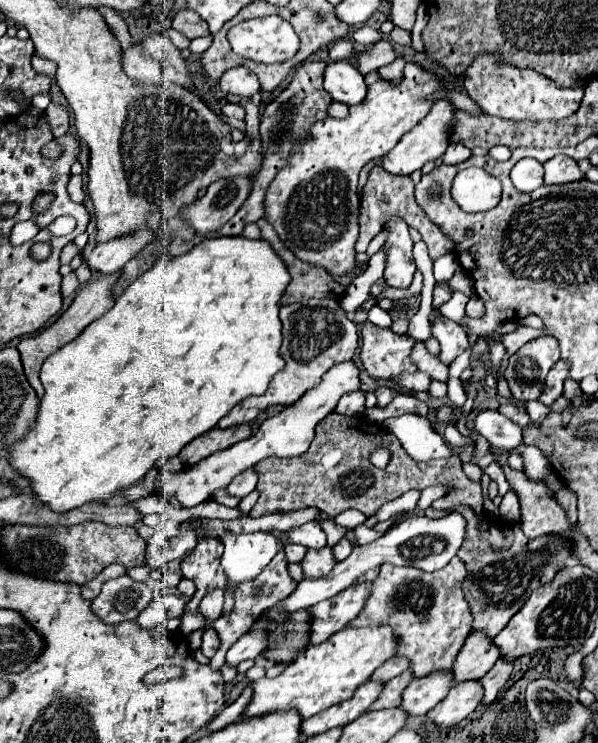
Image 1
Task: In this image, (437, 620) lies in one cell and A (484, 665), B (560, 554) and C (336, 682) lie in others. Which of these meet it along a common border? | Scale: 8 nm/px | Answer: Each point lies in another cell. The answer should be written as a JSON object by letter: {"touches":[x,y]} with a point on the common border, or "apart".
{"A":{"touches":[461,649]},"B":{"touches":[464,591]},"C":{"touches":[377,625]}}

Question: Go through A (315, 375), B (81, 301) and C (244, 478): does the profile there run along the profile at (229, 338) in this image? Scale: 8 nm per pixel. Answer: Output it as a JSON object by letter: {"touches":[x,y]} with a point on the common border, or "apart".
{"A":{"touches":[273,375]},"B":{"touches":[65,345]},"C":"apart"}

